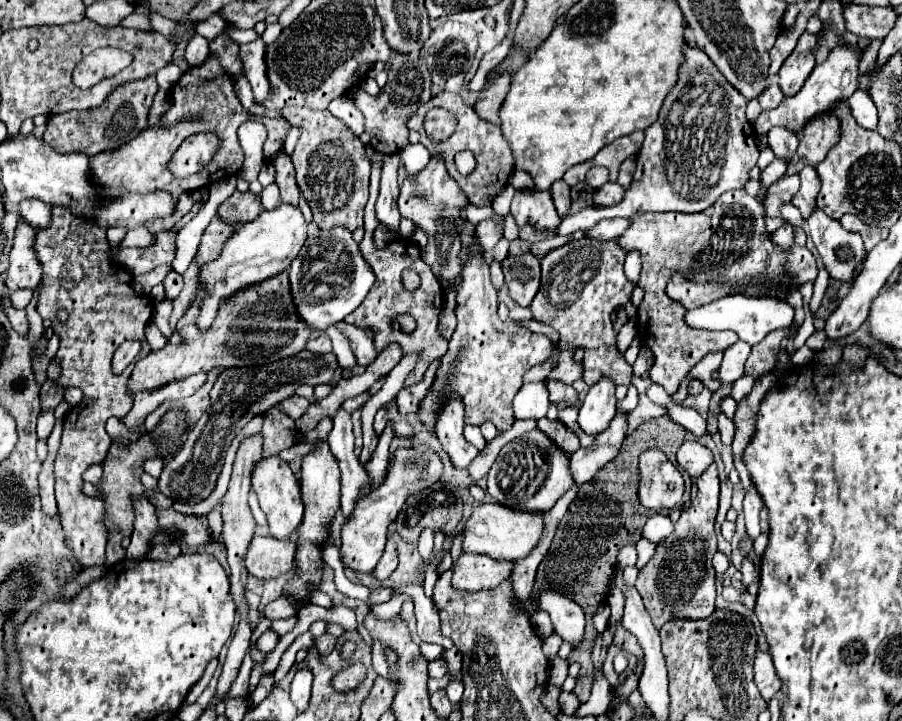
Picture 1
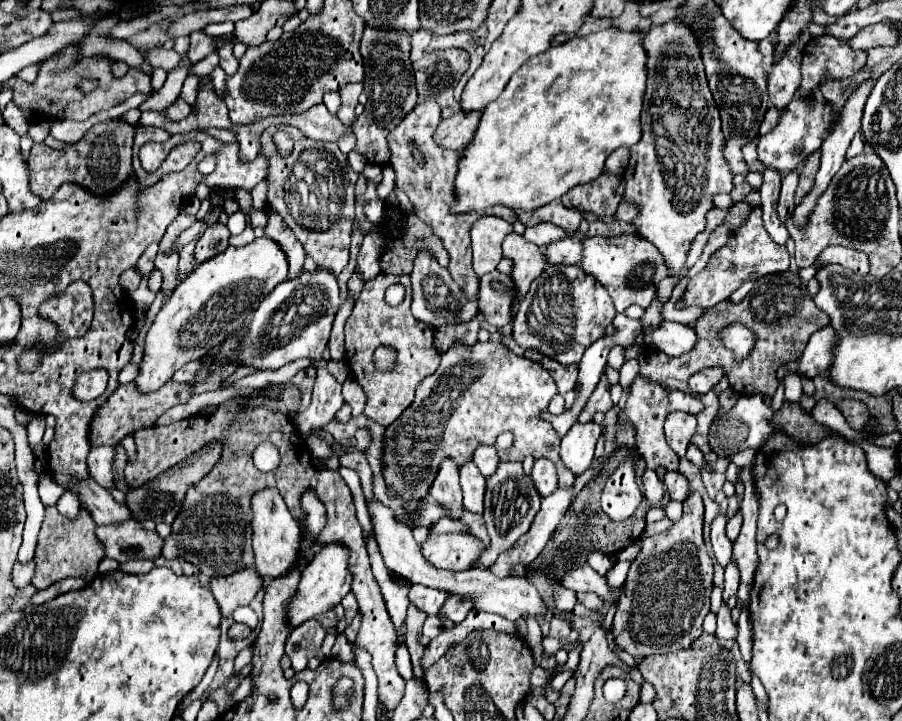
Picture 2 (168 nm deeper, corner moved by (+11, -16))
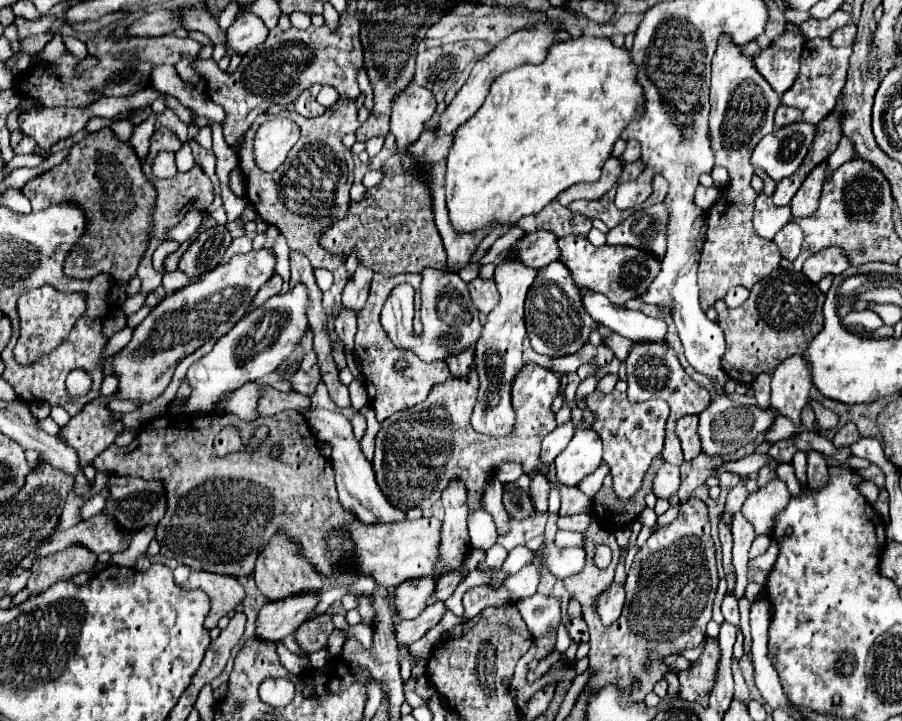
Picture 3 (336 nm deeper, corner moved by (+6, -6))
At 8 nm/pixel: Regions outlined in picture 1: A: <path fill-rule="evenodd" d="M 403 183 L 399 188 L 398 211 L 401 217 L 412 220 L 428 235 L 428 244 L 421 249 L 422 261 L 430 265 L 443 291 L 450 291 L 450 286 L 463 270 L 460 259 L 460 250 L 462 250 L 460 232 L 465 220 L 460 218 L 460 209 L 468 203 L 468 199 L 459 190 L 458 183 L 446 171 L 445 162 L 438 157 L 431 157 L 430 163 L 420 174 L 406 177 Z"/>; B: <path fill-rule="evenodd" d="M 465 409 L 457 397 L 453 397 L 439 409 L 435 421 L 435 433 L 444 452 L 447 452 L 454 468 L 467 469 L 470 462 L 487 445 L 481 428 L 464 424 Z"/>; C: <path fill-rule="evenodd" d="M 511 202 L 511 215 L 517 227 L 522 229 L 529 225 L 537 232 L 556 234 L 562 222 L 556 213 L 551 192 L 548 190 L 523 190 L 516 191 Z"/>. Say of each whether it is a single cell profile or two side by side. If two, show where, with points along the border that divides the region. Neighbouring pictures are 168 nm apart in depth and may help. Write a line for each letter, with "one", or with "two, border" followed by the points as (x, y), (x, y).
A: one
B: two, border (465, 425), (462, 431), (463, 435), (479, 450)
C: one

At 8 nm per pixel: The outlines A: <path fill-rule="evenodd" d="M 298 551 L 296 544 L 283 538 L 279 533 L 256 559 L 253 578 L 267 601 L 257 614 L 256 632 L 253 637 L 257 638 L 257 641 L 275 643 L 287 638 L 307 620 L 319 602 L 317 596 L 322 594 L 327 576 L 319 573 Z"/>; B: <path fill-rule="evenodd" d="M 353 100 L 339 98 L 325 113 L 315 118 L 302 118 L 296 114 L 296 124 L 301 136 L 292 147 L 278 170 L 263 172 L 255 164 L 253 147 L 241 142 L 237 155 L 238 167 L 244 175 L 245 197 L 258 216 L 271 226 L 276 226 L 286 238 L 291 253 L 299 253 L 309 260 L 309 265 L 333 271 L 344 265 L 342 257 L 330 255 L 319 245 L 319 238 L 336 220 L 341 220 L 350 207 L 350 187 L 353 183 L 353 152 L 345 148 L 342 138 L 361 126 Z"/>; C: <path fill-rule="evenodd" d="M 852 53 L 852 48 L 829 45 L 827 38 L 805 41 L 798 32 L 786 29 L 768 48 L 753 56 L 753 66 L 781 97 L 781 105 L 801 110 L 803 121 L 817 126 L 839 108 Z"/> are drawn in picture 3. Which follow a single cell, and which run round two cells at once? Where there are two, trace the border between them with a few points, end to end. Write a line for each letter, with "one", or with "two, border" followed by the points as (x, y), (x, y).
A: two, border (316, 596), (290, 596), (283, 600), (267, 603)
B: one
C: two, border (805, 41), (798, 59), (798, 73), (791, 85), (780, 96)

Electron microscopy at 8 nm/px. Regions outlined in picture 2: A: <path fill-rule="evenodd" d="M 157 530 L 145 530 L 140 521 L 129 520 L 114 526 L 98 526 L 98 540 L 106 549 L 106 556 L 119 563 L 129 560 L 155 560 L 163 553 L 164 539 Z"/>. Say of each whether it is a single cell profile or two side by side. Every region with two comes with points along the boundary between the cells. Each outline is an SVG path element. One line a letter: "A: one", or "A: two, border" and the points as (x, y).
A: one

